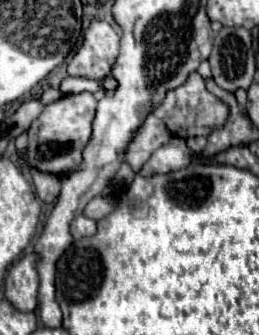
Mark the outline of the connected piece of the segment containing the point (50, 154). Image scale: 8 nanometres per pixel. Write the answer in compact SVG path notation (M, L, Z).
M91 93L79 95L65 95L59 101L45 107L39 119L33 121L29 133L29 147L27 147L27 161L41 171L51 173L69 173L77 169L81 163L81 153L91 137L91 121L95 117L97 101Z

